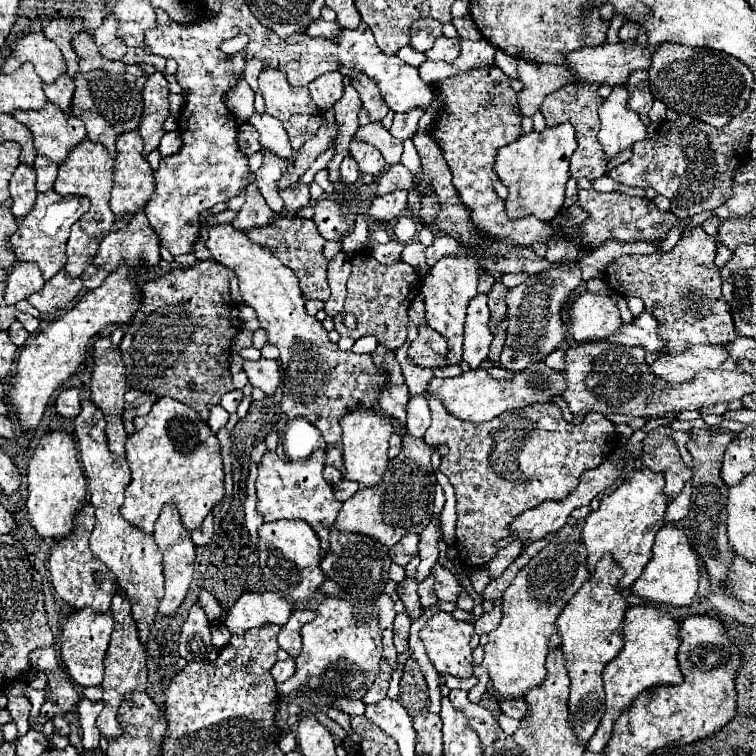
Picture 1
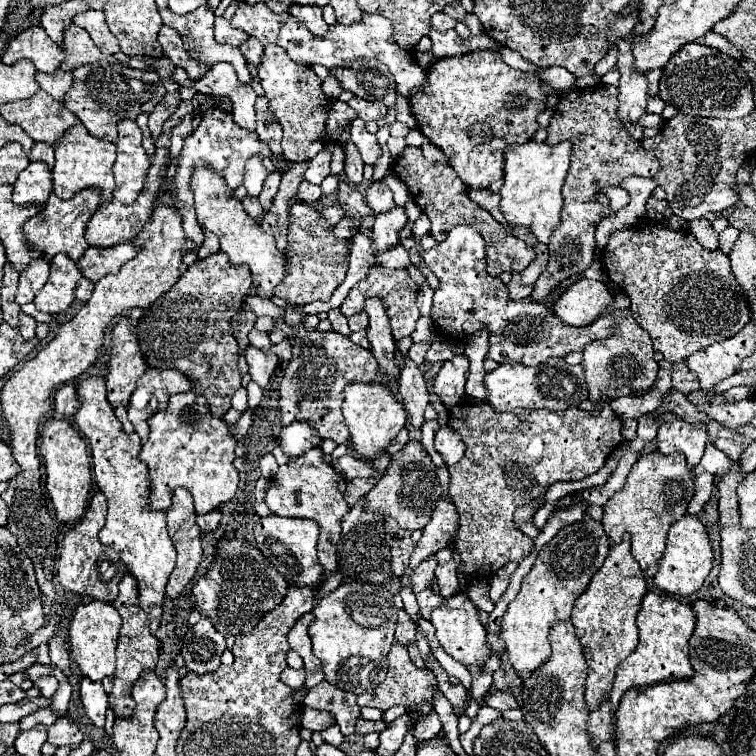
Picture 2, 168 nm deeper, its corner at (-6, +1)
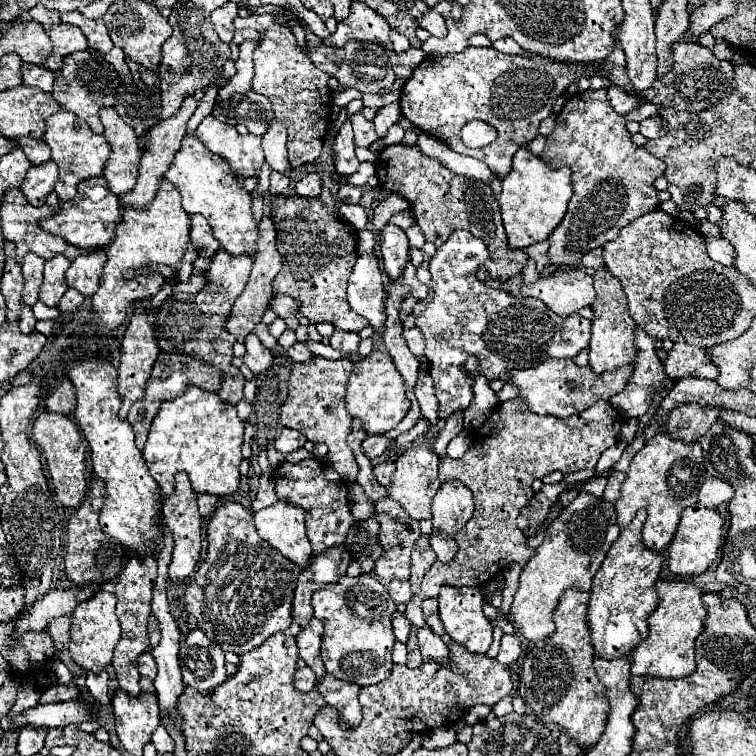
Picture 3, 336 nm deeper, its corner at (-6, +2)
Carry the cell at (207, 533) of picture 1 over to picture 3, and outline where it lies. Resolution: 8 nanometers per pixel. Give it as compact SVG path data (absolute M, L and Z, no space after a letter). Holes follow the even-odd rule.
M199 494L197 496L197 502L199 502L199 512L203 518L207 518L215 508L217 508L217 496L211 496L211 494Z

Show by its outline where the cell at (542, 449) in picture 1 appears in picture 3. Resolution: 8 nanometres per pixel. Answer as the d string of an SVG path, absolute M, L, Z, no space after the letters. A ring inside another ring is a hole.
M515 398L515 400L499 404L491 412L487 422L475 432L475 442L469 448L469 452L459 460L443 458L439 464L441 482L459 480L473 492L475 512L473 512L473 518L455 534L455 542L459 546L459 552L455 554L455 558L447 564L433 562L433 566L429 568L429 574L423 576L421 592L417 596L413 596L411 602L406 605L405 616L409 618L409 622L419 628L426 625L424 615L420 613L421 602L425 598L437 598L437 590L443 584L481 586L481 584L487 584L489 580L497 578L497 574L501 574L511 562L527 564L531 554L535 554L535 550L531 550L525 544L527 538L517 528L517 516L533 498L531 482L535 478L543 478L545 474L551 474L553 470L559 470L563 474L571 474L571 472L579 472L581 468L595 468L601 452L611 448L619 440L621 426L623 426L621 414L615 412L615 408L611 408L609 402L597 402L595 406L587 408L585 412L579 412L573 418L563 418L563 420L553 418L553 416L535 416L533 412L529 412L527 404L523 404L523 398Z

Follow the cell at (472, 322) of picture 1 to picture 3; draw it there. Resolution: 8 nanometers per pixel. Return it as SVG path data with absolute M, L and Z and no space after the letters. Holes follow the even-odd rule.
M475 376L475 382L473 382L473 402L463 412L465 428L467 430L481 428L481 424L489 418L489 414L495 410L495 406L497 406L497 394L491 390L489 382L483 376Z

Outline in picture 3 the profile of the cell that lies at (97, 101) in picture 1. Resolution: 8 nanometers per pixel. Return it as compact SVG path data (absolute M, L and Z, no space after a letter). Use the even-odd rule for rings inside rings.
M73 52L63 60L63 66L59 72L55 72L55 88L53 88L53 98L61 108L71 110L79 118L83 118L95 134L103 134L103 124L99 120L99 110L103 106L113 106L115 104L115 86L119 82L117 70L103 58L97 56L87 56L87 52Z

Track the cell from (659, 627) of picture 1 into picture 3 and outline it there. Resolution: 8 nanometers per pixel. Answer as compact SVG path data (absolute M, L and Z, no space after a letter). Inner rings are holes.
M659 580L659 608L649 616L649 636L633 650L631 654L631 674L633 676L659 676L659 678L683 678L695 670L695 638L703 630L705 620L705 606L703 606L703 592L693 582L685 580Z

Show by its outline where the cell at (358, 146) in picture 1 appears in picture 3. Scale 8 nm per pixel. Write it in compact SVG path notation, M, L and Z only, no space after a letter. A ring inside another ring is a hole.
M353 114L349 120L351 120L353 132L355 132L355 146L367 148L371 142L375 142L379 138L375 128L373 128L373 122L365 120L363 114Z

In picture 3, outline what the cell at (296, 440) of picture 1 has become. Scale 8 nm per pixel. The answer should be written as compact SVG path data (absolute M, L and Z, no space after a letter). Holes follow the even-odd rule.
M283 428L281 436L275 440L275 448L277 448L279 452L283 452L283 454L289 454L289 452L301 448L305 442L307 442L307 438L305 438L301 432L297 432L297 430L289 430L289 428Z

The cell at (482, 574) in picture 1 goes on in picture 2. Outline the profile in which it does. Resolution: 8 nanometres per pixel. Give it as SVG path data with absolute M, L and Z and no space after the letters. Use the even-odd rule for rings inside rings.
M427 587L427 589L423 589L423 591L417 593L417 603L419 603L421 615L423 615L425 619L429 619L429 613L431 613L435 607L441 607L441 605L445 603L445 599L443 599L439 593L435 593L431 587Z

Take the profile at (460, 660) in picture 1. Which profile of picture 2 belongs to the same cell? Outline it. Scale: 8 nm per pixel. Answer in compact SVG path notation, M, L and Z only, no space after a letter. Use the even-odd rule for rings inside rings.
M457 593L455 597L449 597L445 601L445 605L437 607L431 611L431 623L435 627L435 637L439 641L439 645L445 649L445 653L449 653L455 661L459 661L461 665L469 667L469 665L485 665L489 659L489 645L487 645L487 631L479 621L477 615L477 607L471 603L471 599L463 593Z

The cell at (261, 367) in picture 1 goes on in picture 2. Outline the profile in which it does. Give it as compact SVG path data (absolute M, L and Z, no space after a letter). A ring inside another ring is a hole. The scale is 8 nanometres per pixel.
M249 345L247 351L245 351L245 359L247 359L247 365L249 365L249 375L251 375L251 379L253 379L261 389L265 389L267 383L271 381L271 375L273 375L273 371L275 371L279 359L277 359L273 353L263 353L263 351L259 351L259 349L251 347L251 345Z

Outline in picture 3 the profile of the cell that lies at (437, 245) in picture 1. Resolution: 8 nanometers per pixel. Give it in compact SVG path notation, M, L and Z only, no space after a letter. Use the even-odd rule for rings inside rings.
M457 230L449 236L449 240L437 248L437 254L429 262L429 272L431 272L431 282L433 282L433 298L429 300L427 308L417 316L415 326L423 332L425 336L425 356L429 360L429 374L433 378L435 394L439 400L439 418L447 420L453 412L465 410L471 404L473 396L473 376L483 374L487 380L511 380L511 372L519 368L533 368L539 366L543 360L549 358L575 358L583 348L589 346L591 338L591 320L581 318L579 314L569 316L569 318L559 318L555 312L551 312L541 300L533 298L513 298L511 294L503 290L493 290L487 288L481 280L475 278L477 266L481 266L489 258L487 246L475 238L471 232ZM535 312L535 318L531 320L515 320L523 316L531 316ZM469 356L475 356L479 360L479 368L475 372L467 372L465 362Z

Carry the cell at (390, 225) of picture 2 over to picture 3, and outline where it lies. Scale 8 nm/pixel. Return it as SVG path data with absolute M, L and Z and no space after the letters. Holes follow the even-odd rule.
M387 224L381 232L383 268L389 280L397 280L409 262L409 240L405 232L393 224Z

